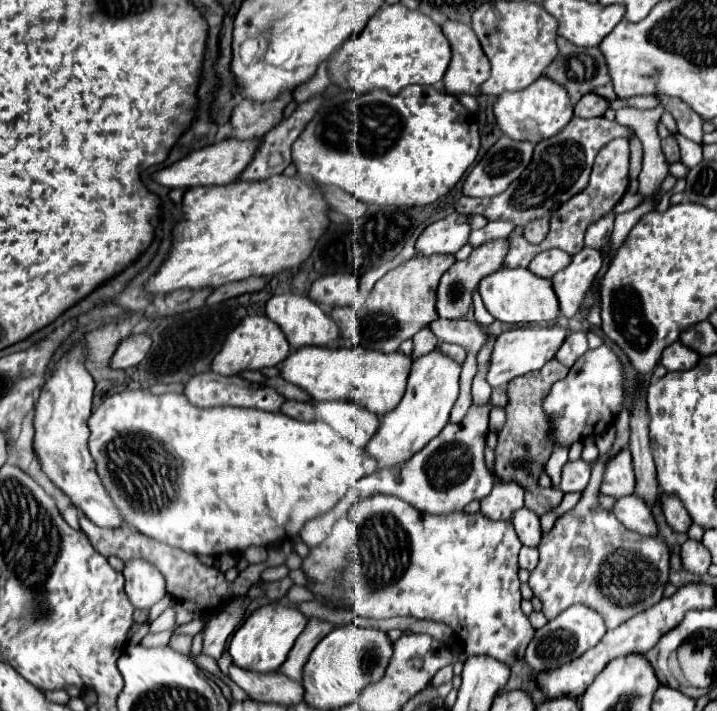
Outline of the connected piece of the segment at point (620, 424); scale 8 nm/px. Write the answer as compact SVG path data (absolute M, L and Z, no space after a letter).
M623 408L619 414L617 414L617 440L615 440L615 446L611 448L611 452L607 456L611 456L613 452L619 452L621 448L627 446L627 440L629 440L629 412Z

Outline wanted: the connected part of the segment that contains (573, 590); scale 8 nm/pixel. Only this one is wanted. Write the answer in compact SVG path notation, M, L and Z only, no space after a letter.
M607 456L599 458L591 472L591 480L583 490L583 498L579 504L557 518L549 532L543 532L539 548L539 564L529 576L529 586L533 594L543 604L543 614L547 620L553 620L561 610L573 604L585 604L599 612L607 624L607 628L617 628L627 622L631 616L643 612L645 608L657 604L663 596L663 588L669 580L669 548L657 536L641 536L629 528L625 528L611 512L599 508L597 490L601 484L603 462Z

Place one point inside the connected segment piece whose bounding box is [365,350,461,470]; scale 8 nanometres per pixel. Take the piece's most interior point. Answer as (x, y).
(433, 386)

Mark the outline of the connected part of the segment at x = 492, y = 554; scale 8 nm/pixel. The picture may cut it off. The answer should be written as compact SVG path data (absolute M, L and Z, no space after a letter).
M373 496L355 504L343 516L325 542L311 548L301 570L307 576L307 588L323 602L335 608L351 608L361 618L387 620L393 616L413 616L447 624L463 642L467 656L489 654L497 660L513 664L523 656L533 638L535 628L521 610L517 554L521 548L513 524L509 520L487 520L485 514L469 514L465 510L447 516L421 512L395 496Z

